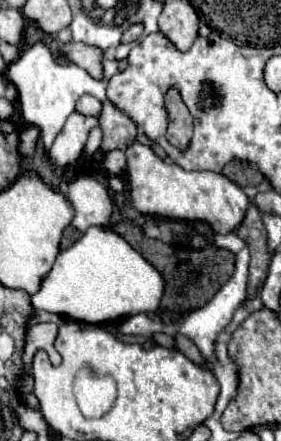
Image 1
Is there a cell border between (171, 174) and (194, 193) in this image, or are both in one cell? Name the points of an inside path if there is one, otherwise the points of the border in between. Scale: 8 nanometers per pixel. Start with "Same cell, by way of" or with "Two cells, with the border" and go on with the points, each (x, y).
Same cell, by way of (185, 180)

